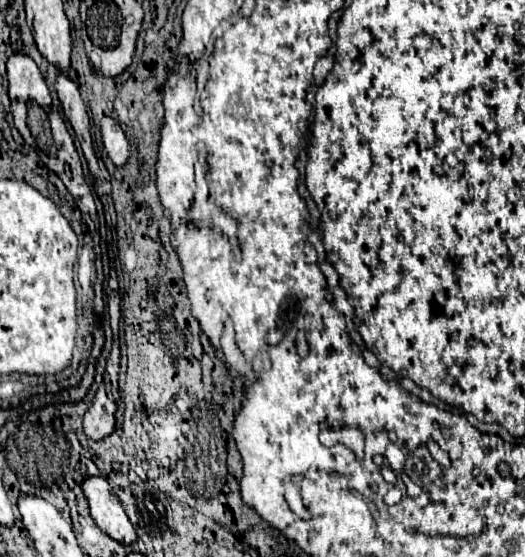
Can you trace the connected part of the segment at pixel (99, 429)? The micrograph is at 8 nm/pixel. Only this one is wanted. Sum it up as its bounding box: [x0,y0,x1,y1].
[83,384,117,442]

